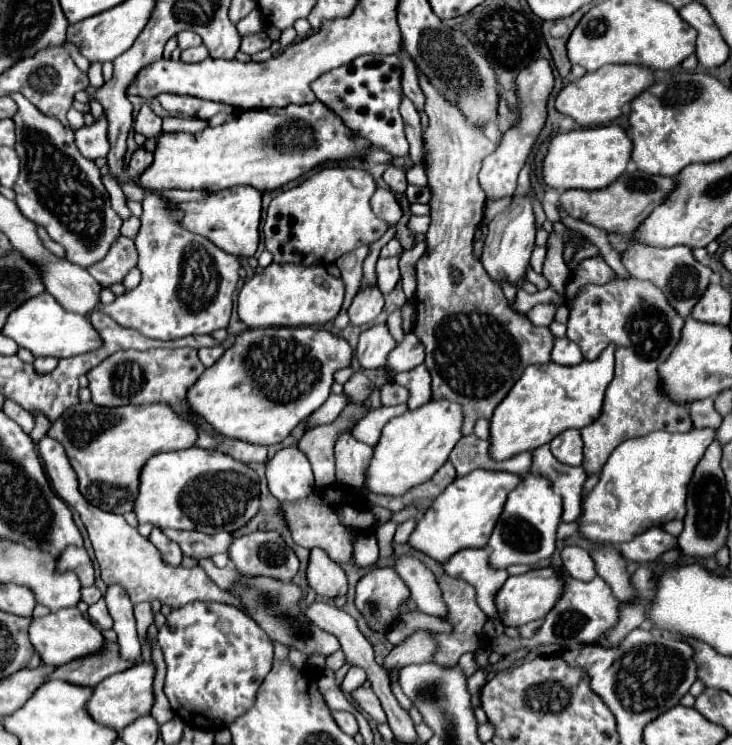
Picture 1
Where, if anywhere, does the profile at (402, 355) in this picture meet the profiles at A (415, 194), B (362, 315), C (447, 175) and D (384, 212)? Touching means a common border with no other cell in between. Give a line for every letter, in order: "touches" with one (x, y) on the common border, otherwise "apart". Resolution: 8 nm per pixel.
A: apart
B: apart
C: touches (420, 343)
D: apart

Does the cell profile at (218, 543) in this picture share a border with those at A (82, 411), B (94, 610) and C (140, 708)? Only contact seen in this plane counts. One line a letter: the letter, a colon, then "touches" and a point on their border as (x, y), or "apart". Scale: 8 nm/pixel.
A: apart
B: apart
C: apart

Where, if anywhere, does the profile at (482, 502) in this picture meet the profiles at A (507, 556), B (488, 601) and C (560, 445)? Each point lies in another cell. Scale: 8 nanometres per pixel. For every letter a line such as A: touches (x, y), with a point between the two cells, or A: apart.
A: touches (502, 509)
B: touches (462, 549)
C: apart

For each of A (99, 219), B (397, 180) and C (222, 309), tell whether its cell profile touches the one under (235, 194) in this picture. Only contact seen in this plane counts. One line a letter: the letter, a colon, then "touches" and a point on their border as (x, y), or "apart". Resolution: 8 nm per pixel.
A: apart
B: apart
C: touches (201, 235)

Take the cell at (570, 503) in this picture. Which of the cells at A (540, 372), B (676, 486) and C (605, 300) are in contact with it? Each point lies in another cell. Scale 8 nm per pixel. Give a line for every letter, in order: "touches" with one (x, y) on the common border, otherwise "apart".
A: touches (540, 445)
B: touches (581, 509)
C: touches (584, 470)

